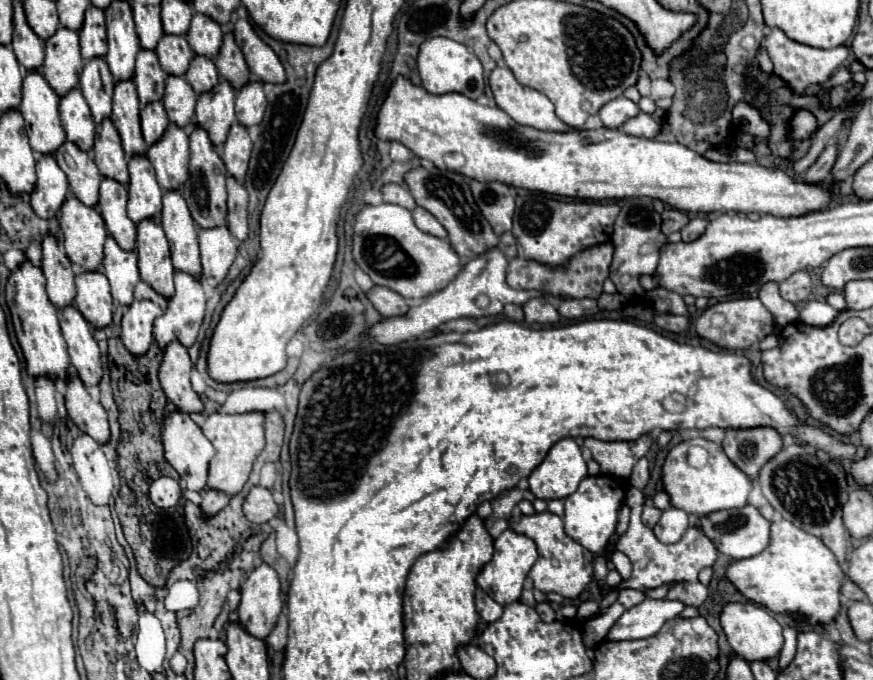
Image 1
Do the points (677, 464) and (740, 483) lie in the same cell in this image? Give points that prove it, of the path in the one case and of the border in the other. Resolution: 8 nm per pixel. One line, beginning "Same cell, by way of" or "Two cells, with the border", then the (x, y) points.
Same cell, by way of (681, 468)

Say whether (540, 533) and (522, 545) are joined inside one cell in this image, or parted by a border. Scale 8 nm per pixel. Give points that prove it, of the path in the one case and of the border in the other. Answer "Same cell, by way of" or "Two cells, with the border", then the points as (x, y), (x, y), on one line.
Two cells, with the border (510, 527), (516, 532), (532, 538), (536, 543), (538, 559), (530, 572), (528, 572), (528, 580)

